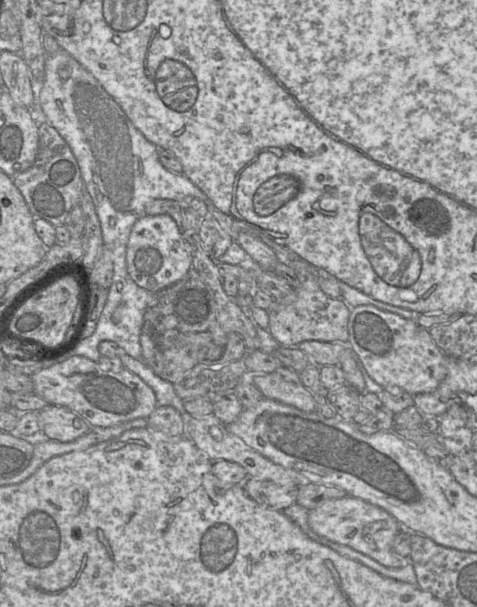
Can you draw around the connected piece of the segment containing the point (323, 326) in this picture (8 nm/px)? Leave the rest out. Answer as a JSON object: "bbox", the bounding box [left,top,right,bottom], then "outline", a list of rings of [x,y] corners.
{"bbox":[268,258,351,346],"outline":[[[290,258],[291,267],[300,280],[300,285],[294,288],[289,295],[276,303],[274,308],[269,308],[269,327],[268,331],[283,346],[298,346],[304,341],[321,341],[321,342],[348,342],[348,321],[351,307],[341,298],[331,298],[326,295],[318,284],[318,273],[305,260],[295,260]]]}

